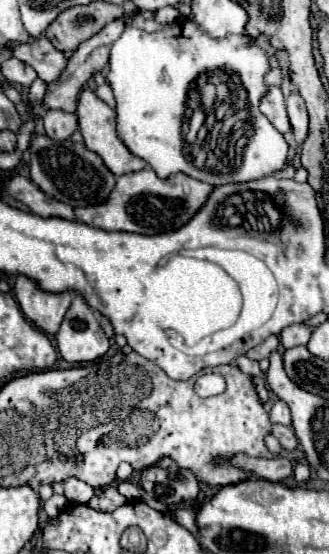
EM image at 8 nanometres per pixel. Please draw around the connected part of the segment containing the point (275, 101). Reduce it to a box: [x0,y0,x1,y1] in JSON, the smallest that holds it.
[260,85,290,133]

